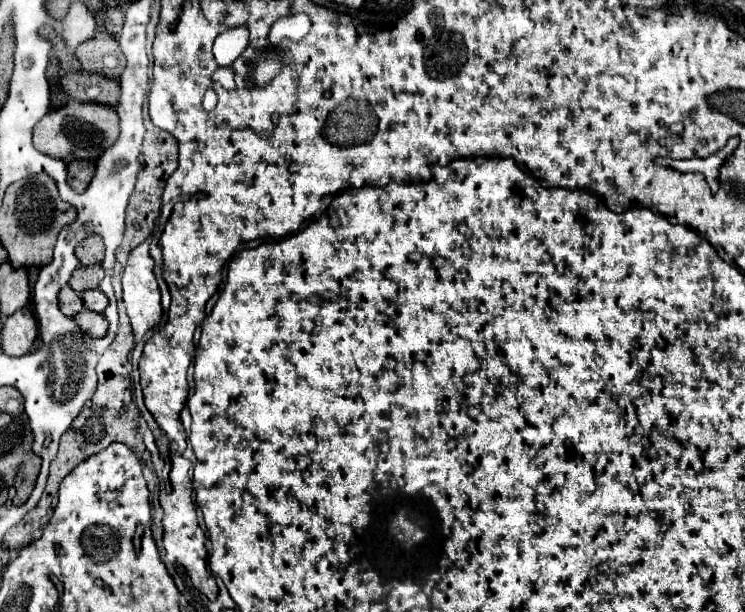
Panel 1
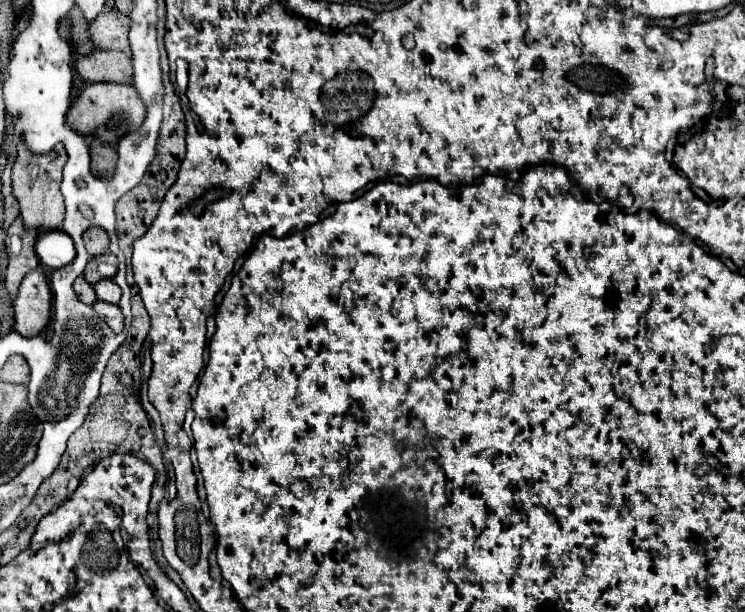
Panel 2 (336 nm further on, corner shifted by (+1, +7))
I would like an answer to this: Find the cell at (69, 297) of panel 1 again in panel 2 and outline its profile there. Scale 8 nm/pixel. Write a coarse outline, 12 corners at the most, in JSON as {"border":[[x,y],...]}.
{"border":[[77,277],[73,287],[83,303],[97,299],[93,285]]}

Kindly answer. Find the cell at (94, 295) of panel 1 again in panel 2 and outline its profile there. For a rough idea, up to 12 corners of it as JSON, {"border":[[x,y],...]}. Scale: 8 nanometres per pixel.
{"border":[[113,279],[95,283],[97,299],[119,303],[121,289]]}

